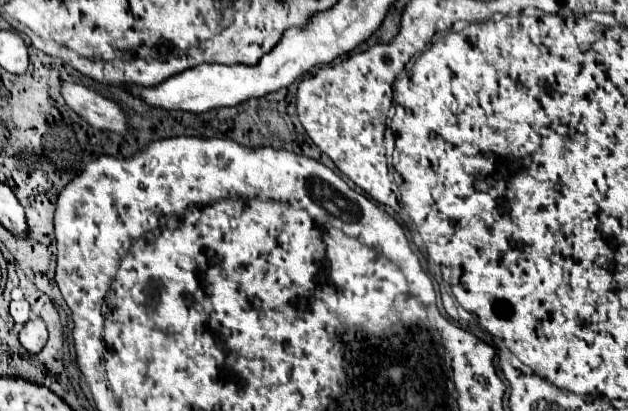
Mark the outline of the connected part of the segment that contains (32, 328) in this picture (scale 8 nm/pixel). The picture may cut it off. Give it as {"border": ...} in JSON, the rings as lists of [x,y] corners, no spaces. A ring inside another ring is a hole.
{"border":[[[32,315],[24,327],[20,329],[20,343],[24,345],[24,349],[28,349],[30,353],[38,353],[48,341],[48,329],[46,323],[42,321],[42,317]]]}

